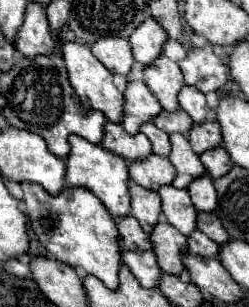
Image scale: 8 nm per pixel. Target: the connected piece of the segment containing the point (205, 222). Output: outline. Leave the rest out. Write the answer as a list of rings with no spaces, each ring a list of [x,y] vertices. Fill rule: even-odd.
[[[201,212],[197,216],[197,230],[205,232],[217,244],[227,244],[231,240],[231,236],[225,232],[225,228],[221,226],[221,222],[219,222],[219,218],[215,214]]]

